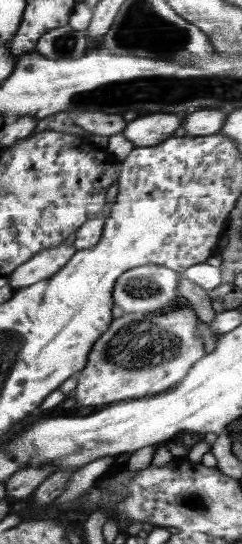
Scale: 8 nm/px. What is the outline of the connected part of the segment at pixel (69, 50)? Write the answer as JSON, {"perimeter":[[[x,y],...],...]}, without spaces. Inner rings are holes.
{"perimeter":[[[70,25],[50,30],[37,41],[34,50],[47,59],[78,59],[88,49],[86,30],[75,31]]]}

